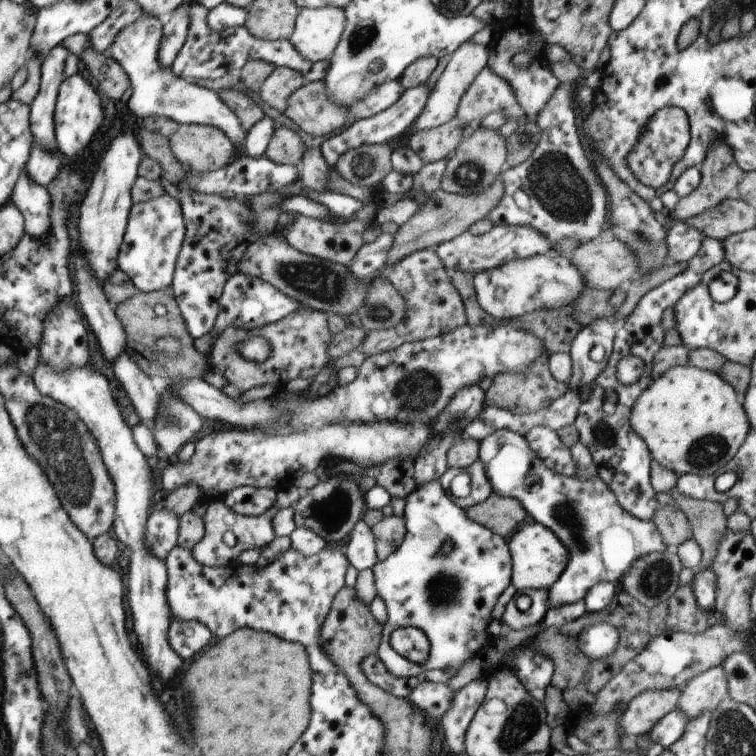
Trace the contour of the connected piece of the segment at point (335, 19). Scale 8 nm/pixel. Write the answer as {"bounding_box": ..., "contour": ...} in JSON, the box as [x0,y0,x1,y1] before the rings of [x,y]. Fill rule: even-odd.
{"bounding_box":[288,8,346,64],"contour":[[[303,8],[298,12],[294,32],[291,32],[288,40],[303,60],[311,64],[329,61],[345,27],[346,18],[342,8]]]}

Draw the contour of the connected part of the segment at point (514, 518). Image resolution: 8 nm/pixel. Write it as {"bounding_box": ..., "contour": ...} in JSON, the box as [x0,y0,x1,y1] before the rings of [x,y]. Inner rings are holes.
{"bounding_box":[466,493,525,540],"contour":[[[492,493],[480,504],[467,508],[466,516],[506,540],[515,526],[525,520],[525,512],[525,507],[513,497]]]}

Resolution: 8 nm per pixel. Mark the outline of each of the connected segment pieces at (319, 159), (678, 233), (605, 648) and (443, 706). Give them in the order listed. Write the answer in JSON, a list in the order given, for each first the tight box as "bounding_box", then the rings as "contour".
[{"bounding_box":[296,148,329,192],"contour":[[[306,148],[296,168],[300,173],[297,184],[315,192],[325,189],[329,166],[321,155],[320,148]]]},{"bounding_box":[665,220,705,264],"contour":[[[676,220],[667,232],[666,244],[670,255],[667,256],[665,264],[689,261],[699,250],[704,238],[705,236],[699,234],[693,226],[687,226],[684,221]]]},{"bounding_box":[578,622,619,660],"contour":[[[595,622],[579,630],[578,653],[591,660],[605,660],[615,652],[619,642],[619,632],[613,624]]]},{"bounding_box":[406,682,456,720],"contour":[[[423,682],[417,684],[406,700],[417,709],[427,712],[427,716],[431,716],[433,720],[440,720],[441,716],[447,712],[447,708],[451,706],[453,697],[456,692],[449,689],[446,683]]]}]

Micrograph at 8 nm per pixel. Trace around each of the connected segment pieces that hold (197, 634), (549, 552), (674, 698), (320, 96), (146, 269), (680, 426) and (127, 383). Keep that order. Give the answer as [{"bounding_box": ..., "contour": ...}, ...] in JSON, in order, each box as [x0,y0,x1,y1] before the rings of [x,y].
[{"bounding_box":[169,620,211,660],"contour":[[[170,620],[169,646],[183,660],[189,660],[211,640],[211,632],[198,621]]]},{"bounding_box":[507,521,567,593],"contour":[[[534,521],[523,524],[523,528],[519,528],[519,531],[515,532],[515,535],[511,536],[511,541],[507,543],[510,560],[513,562],[510,586],[513,586],[517,593],[539,591],[541,588],[549,589],[567,564],[567,550],[563,548],[563,544],[555,538],[551,530]]]},{"bounding_box":[619,689,679,735],"contour":[[[679,689],[647,690],[635,696],[619,718],[622,735],[647,735],[678,705]]]},{"bounding_box":[283,81,347,136],"contour":[[[323,81],[305,82],[295,91],[283,115],[295,126],[313,136],[327,136],[347,120],[347,110],[326,96]]]},{"bounding_box":[118,194,183,292],"contour":[[[163,194],[161,198],[135,203],[131,210],[126,229],[126,237],[122,245],[122,253],[118,259],[118,269],[123,270],[137,289],[142,292],[168,290],[173,283],[174,269],[181,254],[183,239],[182,208],[177,199]]]},{"bounding_box":[629,365,749,476],"contour":[[[690,365],[673,366],[666,372],[663,372],[659,377],[653,379],[643,390],[642,395],[637,396],[631,408],[633,410],[630,412],[629,417],[630,428],[645,442],[647,449],[650,450],[650,457],[653,458],[659,466],[663,466],[663,468],[666,468],[670,472],[679,473],[680,475],[691,474],[696,476],[710,476],[718,474],[722,471],[723,466],[726,466],[727,462],[735,456],[739,446],[741,446],[741,442],[745,439],[745,434],[748,434],[747,430],[749,430],[749,424],[747,424],[749,418],[746,417],[746,412],[741,408],[741,404],[737,402],[735,390],[733,390],[725,380],[721,380],[717,373],[709,372],[706,369],[695,368],[695,366]]]},{"bounding_box":[112,352,161,428],"contour":[[[123,352],[112,366],[117,381],[130,399],[140,421],[151,428],[161,398],[151,385],[147,374],[126,352]]]}]

